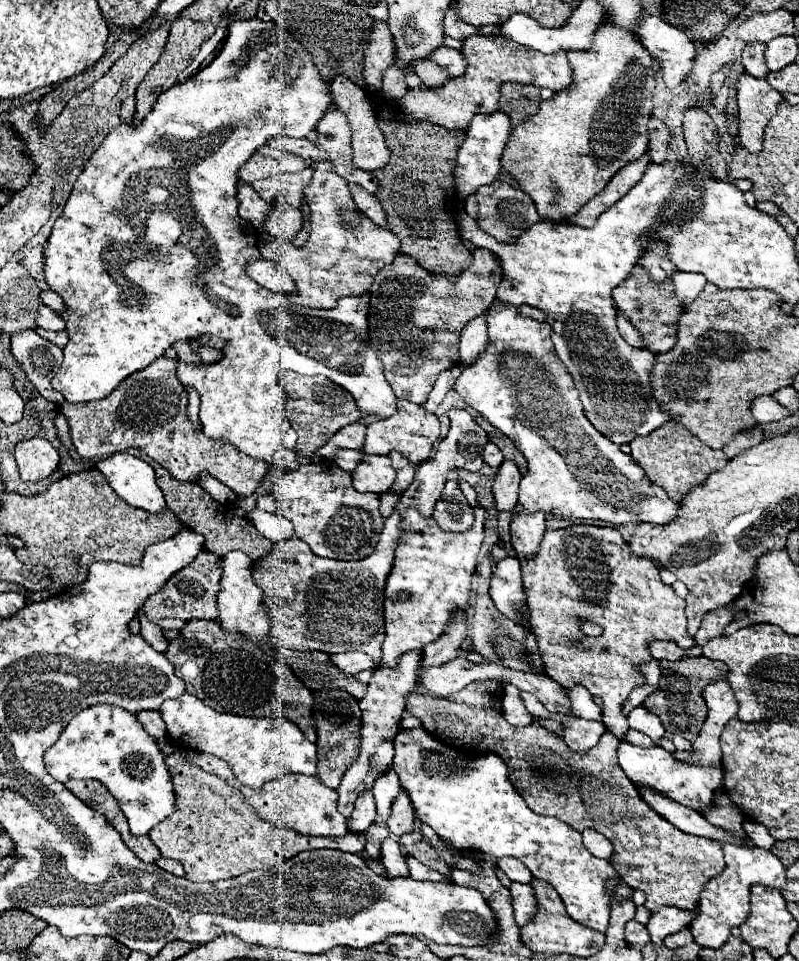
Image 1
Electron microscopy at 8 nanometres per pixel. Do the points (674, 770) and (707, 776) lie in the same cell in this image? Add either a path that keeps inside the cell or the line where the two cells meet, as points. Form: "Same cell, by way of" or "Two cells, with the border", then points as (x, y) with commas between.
Same cell, by way of (691, 775)

